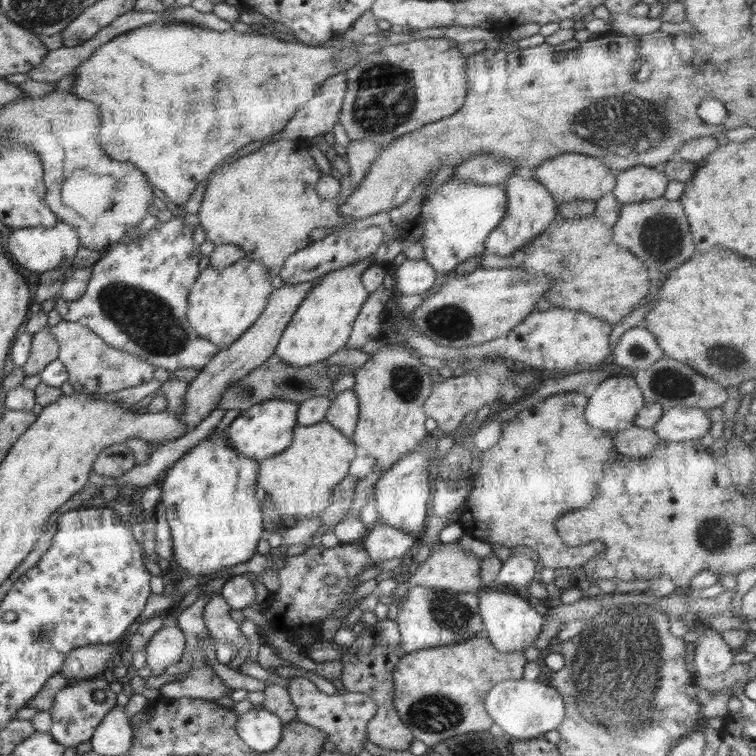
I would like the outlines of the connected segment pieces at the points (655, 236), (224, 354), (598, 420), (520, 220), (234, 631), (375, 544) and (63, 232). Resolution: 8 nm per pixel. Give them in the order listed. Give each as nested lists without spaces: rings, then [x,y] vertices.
[[[654,200],[622,204],[612,227],[613,241],[635,254],[647,268],[657,268],[661,274],[674,270],[696,254],[695,244],[680,200]]]
[[[322,277],[311,282],[286,285],[279,290],[275,290],[271,294],[264,312],[260,314],[260,318],[254,322],[254,325],[250,326],[246,333],[242,334],[236,342],[232,342],[232,345],[226,350],[217,352],[206,366],[199,369],[196,378],[189,382],[188,390],[184,395],[184,410],[180,414],[171,415],[174,424],[177,425],[179,421],[182,421],[190,431],[194,427],[201,425],[204,419],[218,407],[218,402],[220,402],[222,395],[229,386],[242,380],[253,370],[262,366],[262,363],[266,362],[268,358],[275,355],[276,346],[279,344],[286,325],[292,320],[292,316],[296,314],[298,306],[301,306],[302,301],[308,296],[310,290],[314,286],[318,286],[320,280],[322,280]]]
[[[627,373],[603,380],[589,396],[584,417],[596,429],[621,431],[634,426],[636,414],[647,403],[640,387]]]
[[[517,172],[506,182],[505,192],[508,197],[505,217],[485,240],[486,253],[501,257],[510,256],[530,241],[536,240],[537,236],[554,220],[558,205],[543,184],[534,178],[525,180],[517,175]]]
[[[220,594],[209,599],[209,603],[204,607],[203,619],[205,627],[215,642],[234,644],[239,650],[246,646],[246,636],[243,635],[235,622],[230,616],[231,608]]]
[[[376,524],[362,538],[361,543],[372,563],[377,564],[396,557],[408,556],[410,546],[417,540],[420,540],[420,536],[406,532],[401,528]]]
[[[58,221],[52,227],[34,226],[13,229],[7,239],[6,253],[20,270],[45,274],[63,263],[75,260],[76,251],[82,246],[77,230],[67,222]]]

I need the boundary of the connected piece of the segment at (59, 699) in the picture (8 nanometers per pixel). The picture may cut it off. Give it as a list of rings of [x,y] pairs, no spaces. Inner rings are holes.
[[[101,675],[72,681],[69,686],[55,694],[53,705],[49,710],[52,717],[52,726],[49,733],[54,737],[54,740],[65,747],[76,747],[82,742],[88,742],[92,738],[94,730],[97,729],[109,710],[116,704],[116,696],[117,694],[110,689],[110,682],[102,678]],[[96,690],[103,690],[106,694],[103,702],[97,702],[92,697]]]

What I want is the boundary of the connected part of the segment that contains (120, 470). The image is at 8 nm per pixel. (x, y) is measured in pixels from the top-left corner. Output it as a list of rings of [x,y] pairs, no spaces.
[[[126,442],[116,443],[101,450],[92,465],[92,472],[100,476],[116,478],[121,477],[136,465],[134,453]]]

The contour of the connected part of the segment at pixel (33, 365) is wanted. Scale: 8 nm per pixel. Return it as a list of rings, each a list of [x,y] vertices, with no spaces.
[[[48,326],[32,336],[31,352],[23,364],[26,375],[39,374],[39,372],[58,357],[59,346],[56,338],[50,334]]]

